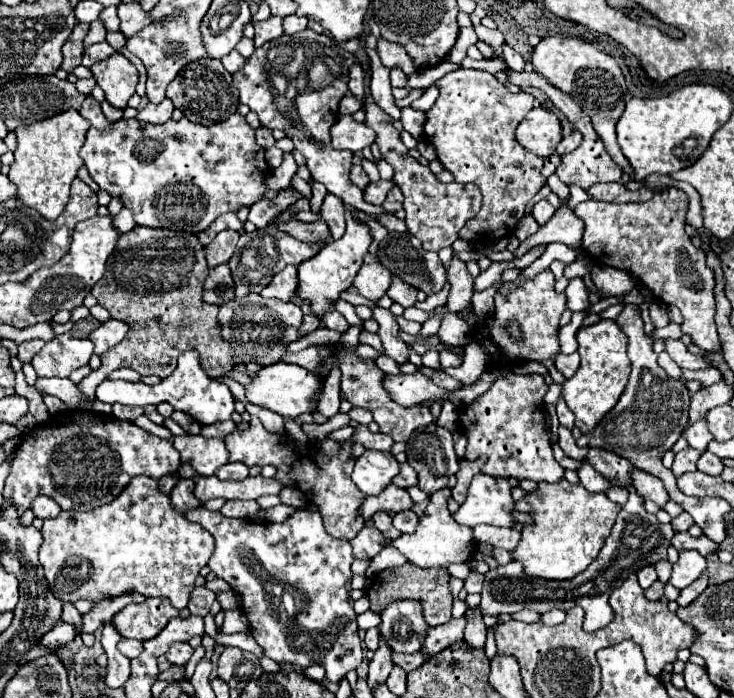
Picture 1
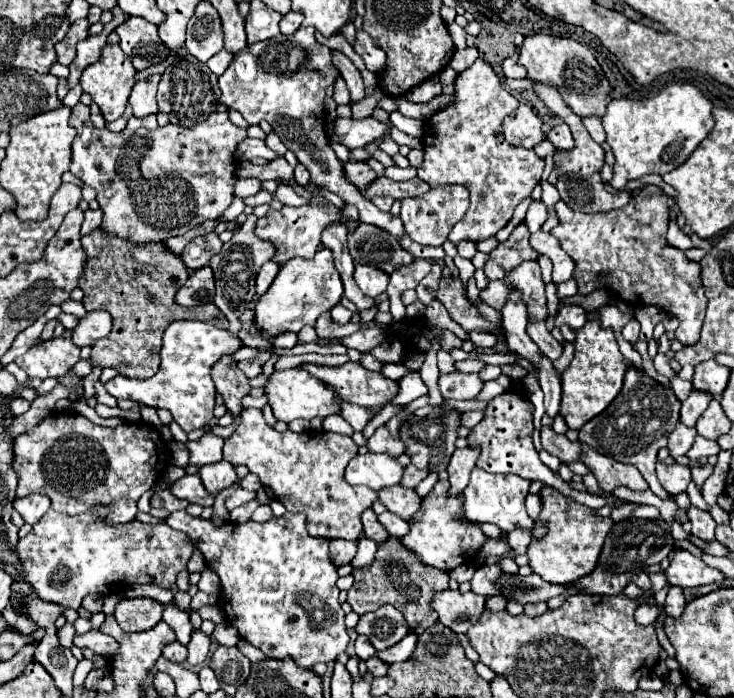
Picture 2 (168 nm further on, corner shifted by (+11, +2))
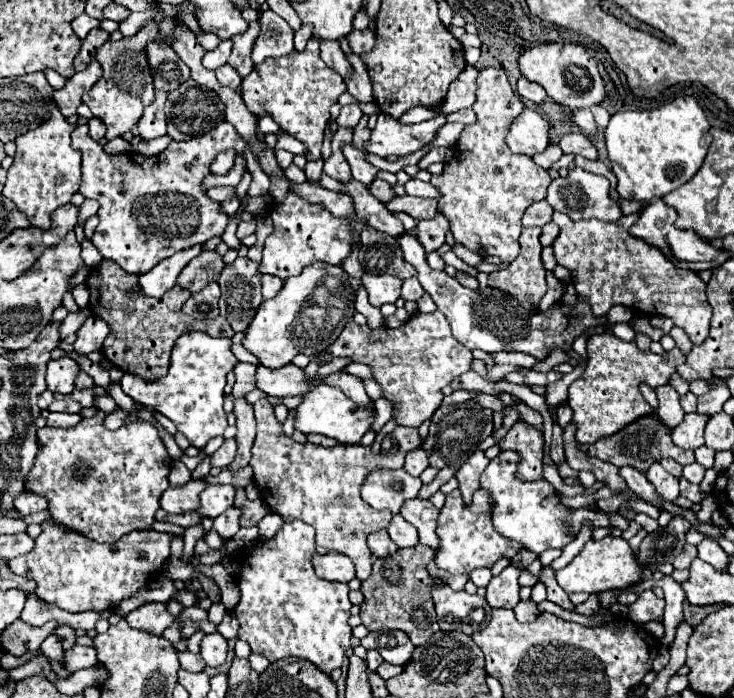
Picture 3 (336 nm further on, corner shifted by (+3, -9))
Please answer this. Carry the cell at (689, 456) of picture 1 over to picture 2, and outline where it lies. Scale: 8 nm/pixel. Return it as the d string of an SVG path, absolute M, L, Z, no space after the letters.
M676 424L676 428L670 432L668 436L668 450L670 450L670 456L672 458L678 458L678 456L684 456L692 442L696 438L696 428L688 428L686 424Z

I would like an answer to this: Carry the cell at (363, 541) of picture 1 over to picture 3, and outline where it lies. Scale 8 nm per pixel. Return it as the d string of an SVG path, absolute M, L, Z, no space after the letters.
M328 553L328 555L314 555L312 563L316 567L316 575L322 575L324 579L330 581L344 581L348 583L354 577L354 567L352 561L344 553Z

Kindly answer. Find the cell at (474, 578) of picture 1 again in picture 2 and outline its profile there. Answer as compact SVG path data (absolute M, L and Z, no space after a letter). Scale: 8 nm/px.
M488 564L476 570L472 578L472 592L482 596L496 596L496 580L502 576L500 564Z

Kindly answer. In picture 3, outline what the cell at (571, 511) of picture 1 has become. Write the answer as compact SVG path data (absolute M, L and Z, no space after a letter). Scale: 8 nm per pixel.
M604 537L600 541L590 539L584 549L560 571L556 571L556 583L566 593L602 593L612 589L626 589L642 579L640 567L636 567L634 551L622 537Z

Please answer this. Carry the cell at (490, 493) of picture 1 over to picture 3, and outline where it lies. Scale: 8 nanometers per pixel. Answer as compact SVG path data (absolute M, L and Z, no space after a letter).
M502 451L484 469L480 477L480 489L488 491L490 495L494 529L508 539L518 541L528 551L542 553L550 547L564 547L566 543L570 543L570 537L564 533L564 523L572 523L574 533L580 531L584 521L590 521L594 527L610 525L606 513L594 513L590 509L570 509L562 505L560 501L562 495L546 479L540 479L536 483L520 483L514 479L514 473L516 473L516 453Z

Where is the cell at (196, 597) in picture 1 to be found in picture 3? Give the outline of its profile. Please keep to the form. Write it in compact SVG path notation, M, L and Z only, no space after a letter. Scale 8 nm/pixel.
M212 603L212 607L208 609L208 615L210 615L210 621L212 621L214 625L220 625L222 619L224 619L224 615L226 615L224 603Z

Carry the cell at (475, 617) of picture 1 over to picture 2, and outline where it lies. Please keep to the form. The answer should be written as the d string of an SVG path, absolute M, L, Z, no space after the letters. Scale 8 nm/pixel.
M444 590L436 592L432 598L432 608L438 612L438 620L454 632L466 634L468 628L480 618L484 612L486 598L474 592L462 594L460 590Z

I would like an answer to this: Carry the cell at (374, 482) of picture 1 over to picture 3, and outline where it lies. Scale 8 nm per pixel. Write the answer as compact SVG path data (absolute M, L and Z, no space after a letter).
M374 469L362 483L362 499L374 509L388 509L398 513L406 499L414 499L422 487L418 477L408 475L404 469Z

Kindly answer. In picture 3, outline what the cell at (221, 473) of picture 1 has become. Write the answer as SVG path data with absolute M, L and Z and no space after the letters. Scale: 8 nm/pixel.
M208 485L200 495L200 515L202 517L218 517L228 507L232 507L236 497L236 489L232 485Z

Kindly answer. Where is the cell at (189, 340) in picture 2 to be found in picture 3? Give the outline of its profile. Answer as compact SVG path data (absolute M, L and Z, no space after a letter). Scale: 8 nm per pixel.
M192 331L176 339L170 357L170 371L164 379L148 383L138 375L124 373L120 385L122 391L128 397L132 397L138 405L150 407L166 415L176 425L176 429L186 435L190 445L202 449L208 443L208 439L222 435L224 429L228 427L226 413L222 409L224 385L228 371L232 371L236 363L238 359L232 353L232 339L210 337L208 333Z

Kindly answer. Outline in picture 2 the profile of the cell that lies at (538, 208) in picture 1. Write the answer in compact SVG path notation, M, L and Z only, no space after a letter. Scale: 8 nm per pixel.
M532 202L528 212L526 212L524 224L530 228L530 232L538 232L542 228L542 224L546 222L546 218L548 218L546 206L542 202Z

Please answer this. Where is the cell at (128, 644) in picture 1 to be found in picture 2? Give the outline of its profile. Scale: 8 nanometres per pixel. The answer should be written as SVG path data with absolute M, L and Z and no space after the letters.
M90 630L86 634L76 634L74 636L74 646L78 648L90 648L100 656L112 656L112 652L116 652L116 640L112 640L112 636L102 634L100 630Z

